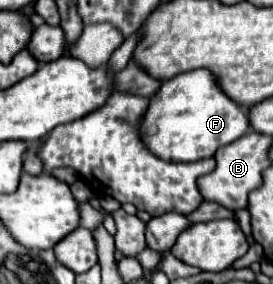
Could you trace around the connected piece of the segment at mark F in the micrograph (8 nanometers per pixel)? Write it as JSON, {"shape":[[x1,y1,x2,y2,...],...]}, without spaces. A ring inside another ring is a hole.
{"shape":[[195,69,163,81,159,93,149,99,149,109,141,125,143,143,165,161,201,161,217,153,219,147,243,137,249,117,221,87,215,73]]}

